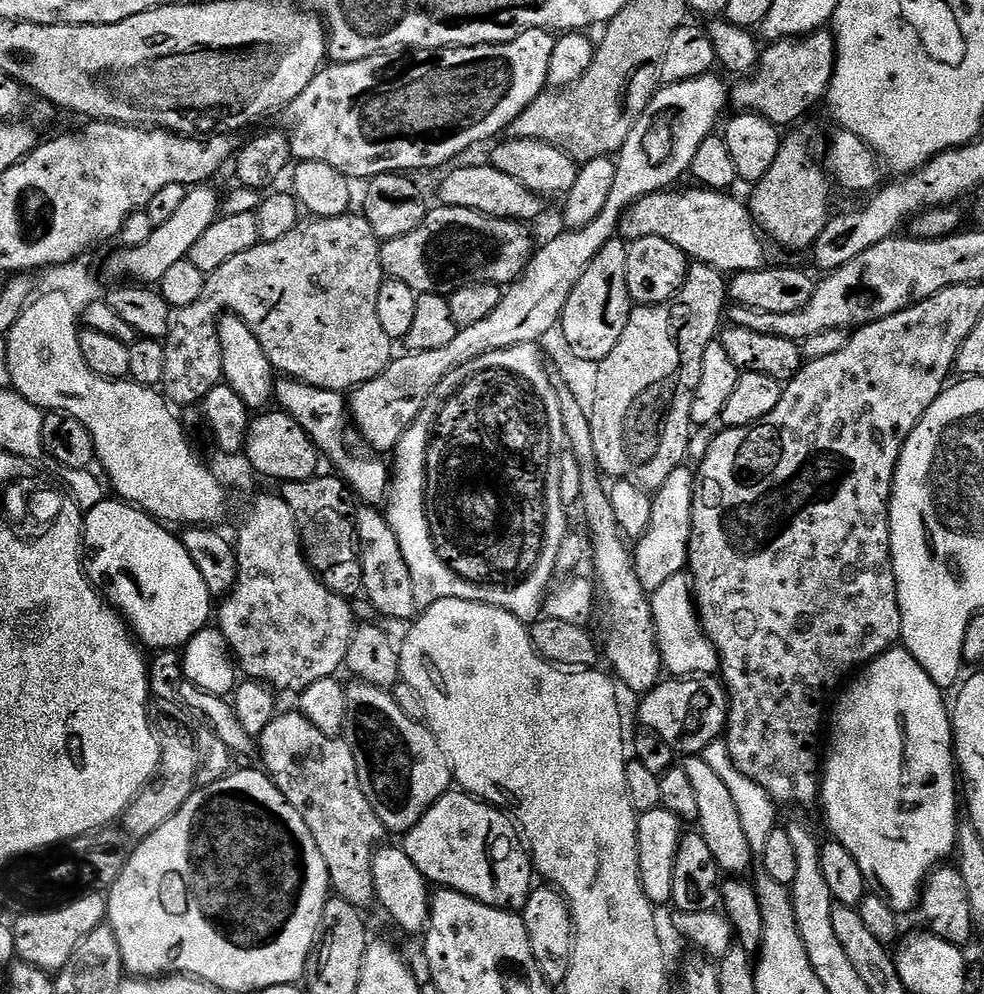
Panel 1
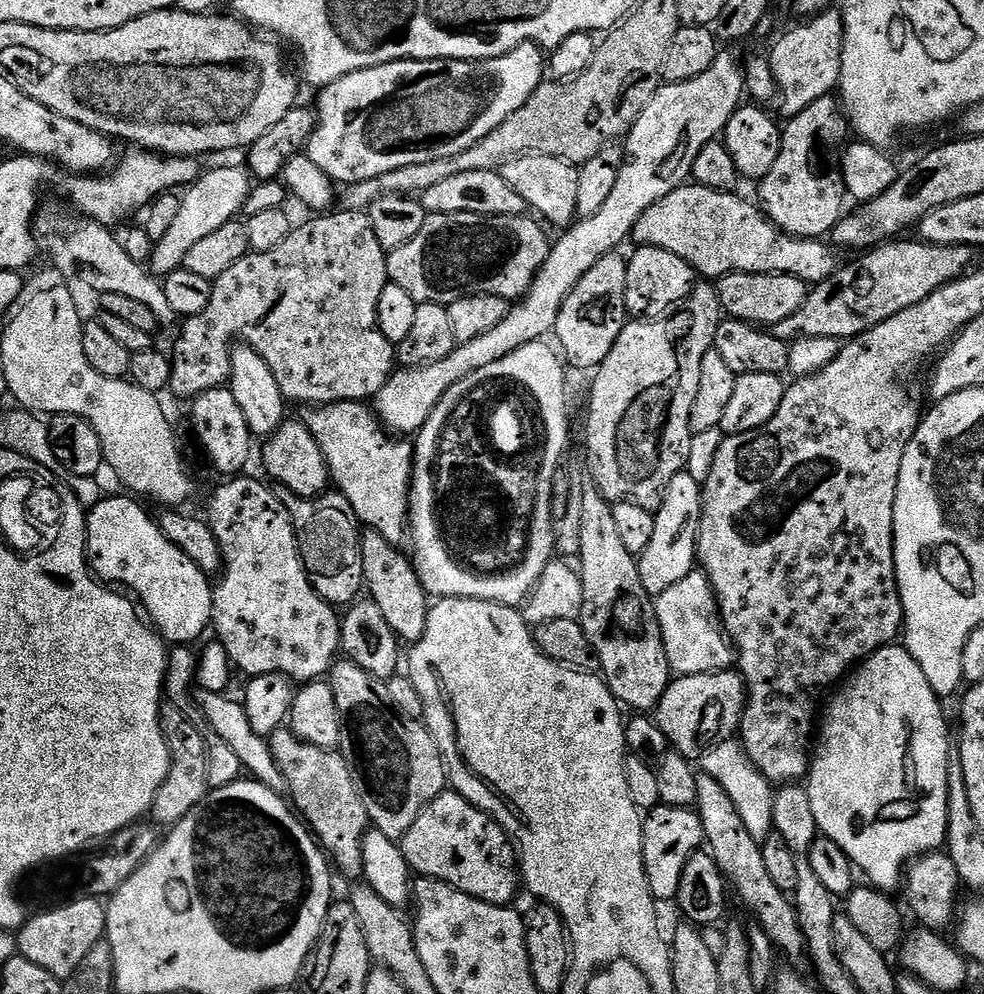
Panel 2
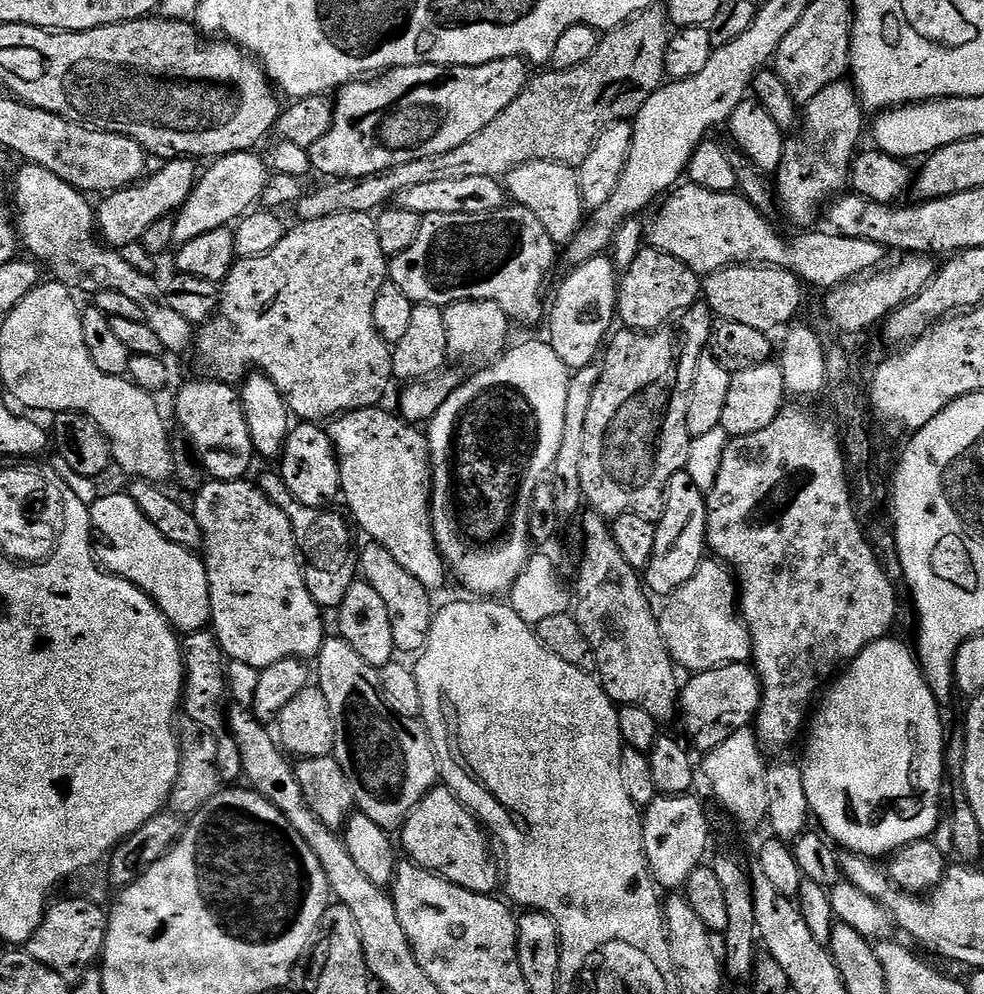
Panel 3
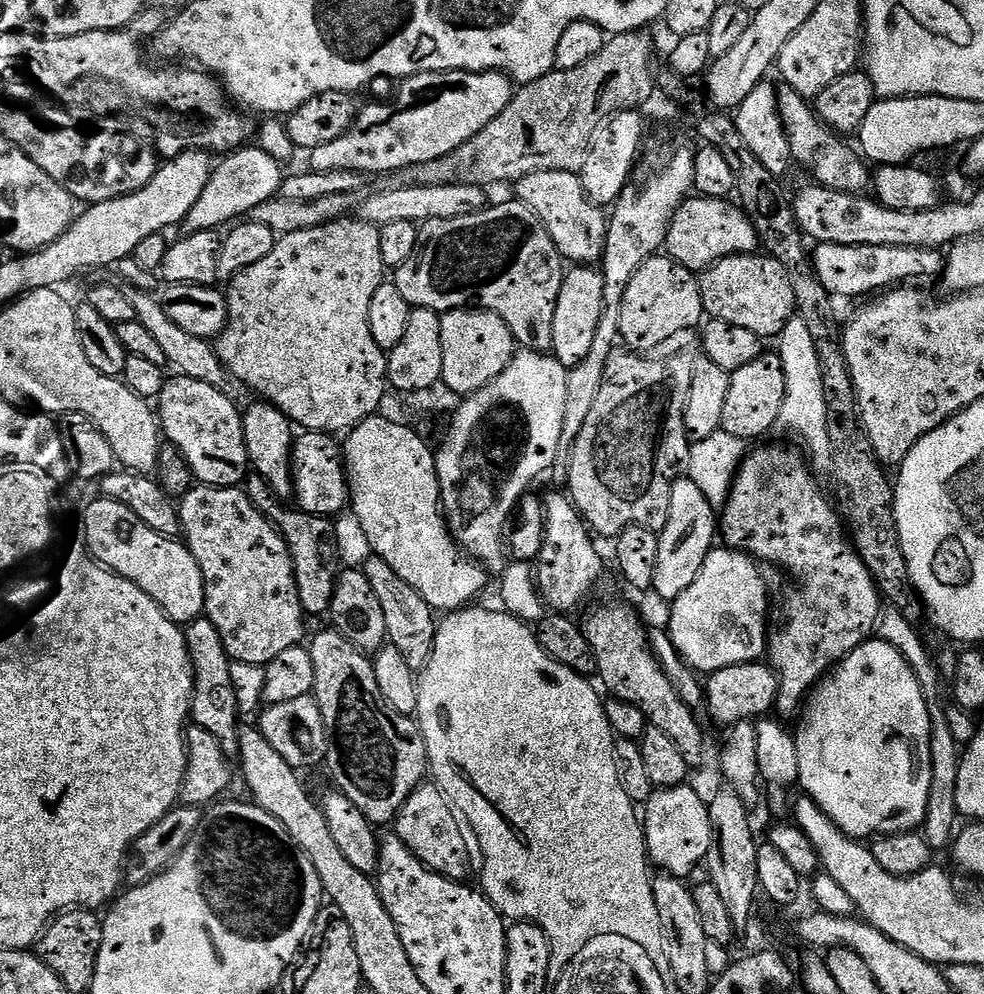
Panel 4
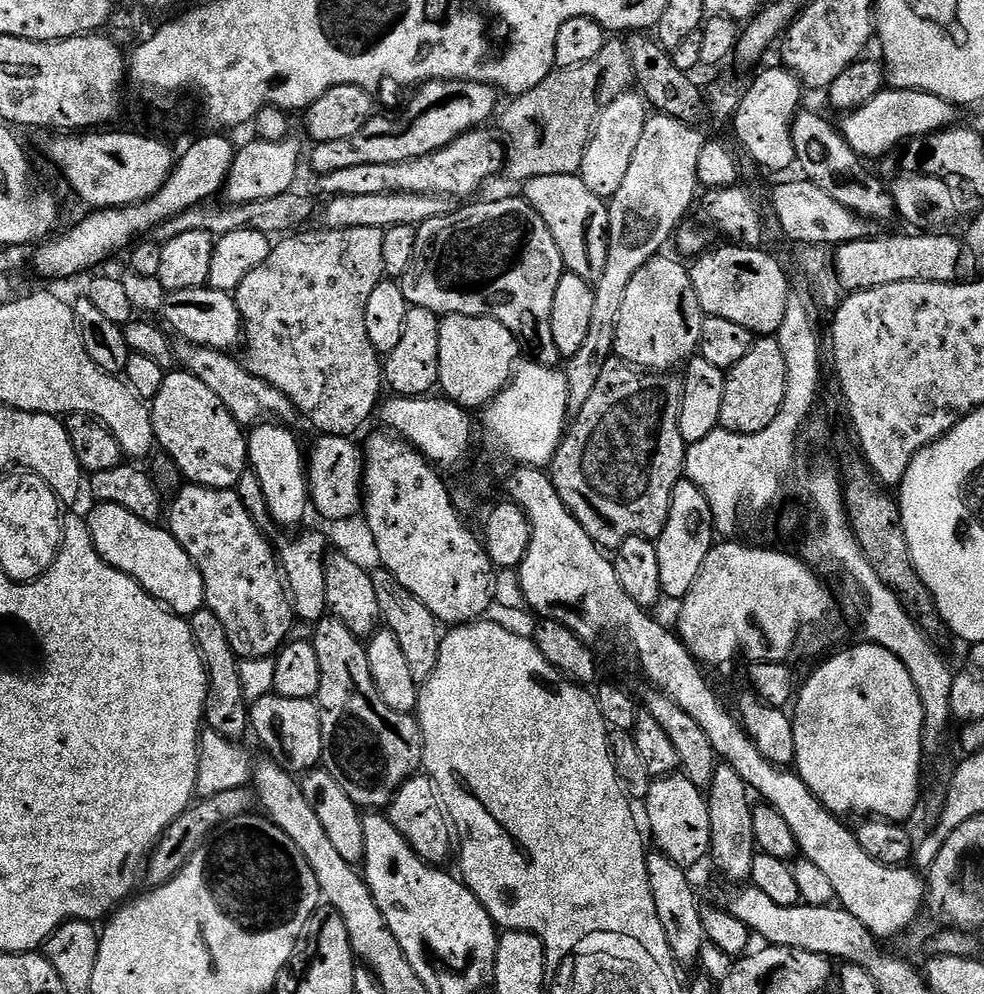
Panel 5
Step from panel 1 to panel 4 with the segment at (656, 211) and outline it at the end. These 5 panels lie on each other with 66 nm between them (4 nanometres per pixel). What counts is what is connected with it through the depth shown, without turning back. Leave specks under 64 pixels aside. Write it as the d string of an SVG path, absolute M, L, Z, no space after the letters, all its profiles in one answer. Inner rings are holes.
M693 195L674 214L668 237L664 240L667 255L694 273L701 273L727 256L746 256L761 247L760 234L743 208L728 200L712 200ZM816 244L814 251L811 253L810 259L812 261L812 267L816 270L816 277L820 279L822 286L828 291L831 297L839 298L839 296L864 296L860 298L868 298L873 294L883 293L885 290L891 289L893 286L900 286L905 282L916 282L916 279L918 279L919 276L939 277L944 271L944 261L946 256L945 253L938 248L915 248L914 246L842 246L841 244Z

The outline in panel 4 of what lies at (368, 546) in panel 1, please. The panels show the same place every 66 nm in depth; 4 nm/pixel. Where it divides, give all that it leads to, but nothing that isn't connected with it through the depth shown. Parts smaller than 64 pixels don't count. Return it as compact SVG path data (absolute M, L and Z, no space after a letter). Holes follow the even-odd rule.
M369 555L369 560L362 564L362 570L374 589L374 594L378 594L378 602L382 602L382 614L386 617L386 634L388 643L401 652L402 658L406 658L411 668L422 670L427 664L430 654L434 650L434 638L438 627L437 613L430 605L424 601L422 594L414 590L414 586L406 586L386 562L376 555Z

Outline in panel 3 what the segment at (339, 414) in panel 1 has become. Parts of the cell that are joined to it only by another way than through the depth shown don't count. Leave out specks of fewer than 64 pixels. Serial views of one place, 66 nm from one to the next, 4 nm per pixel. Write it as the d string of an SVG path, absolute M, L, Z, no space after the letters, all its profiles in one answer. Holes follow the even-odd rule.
M384 406L359 408L343 413L327 425L326 431L336 451L336 461L340 467L340 491L342 500L352 511L351 519L356 519L355 527L368 535L367 539L378 546L386 546L390 554L422 586L436 590L444 584L442 556L434 543L430 531L430 465L428 462L428 437L420 432L415 423L401 418L395 411L387 412Z

